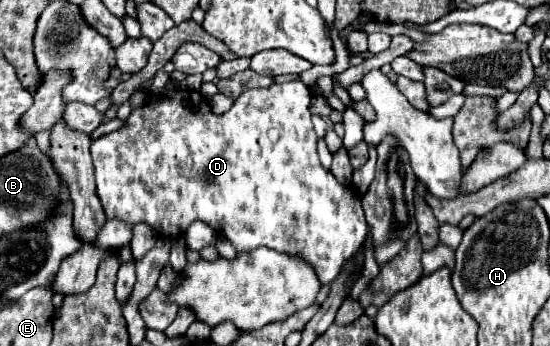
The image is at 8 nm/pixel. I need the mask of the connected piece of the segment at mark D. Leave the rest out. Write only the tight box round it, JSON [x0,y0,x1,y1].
[91,69,367,285]

